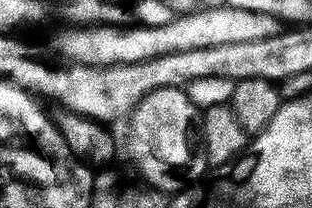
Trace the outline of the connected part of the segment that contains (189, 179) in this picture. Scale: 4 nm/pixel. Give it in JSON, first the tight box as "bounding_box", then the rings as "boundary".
{"bounding_box":[128,87,209,192],"boundary":[[[160,87],[141,98],[139,104],[133,108],[128,125],[128,154],[136,165],[136,170],[141,174],[143,181],[153,190],[165,192],[179,192],[194,182],[200,181],[209,169],[206,160],[204,137],[200,131],[201,111],[188,99],[187,93],[181,87]]]}

